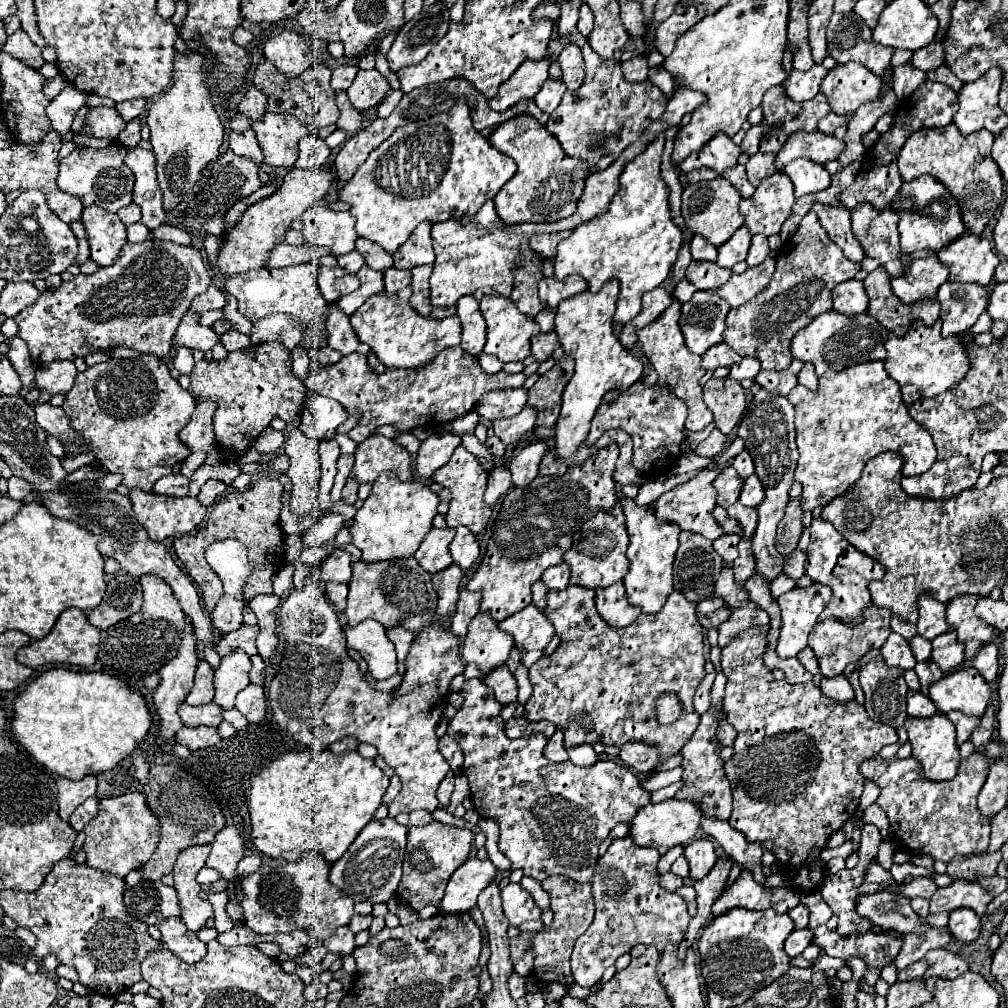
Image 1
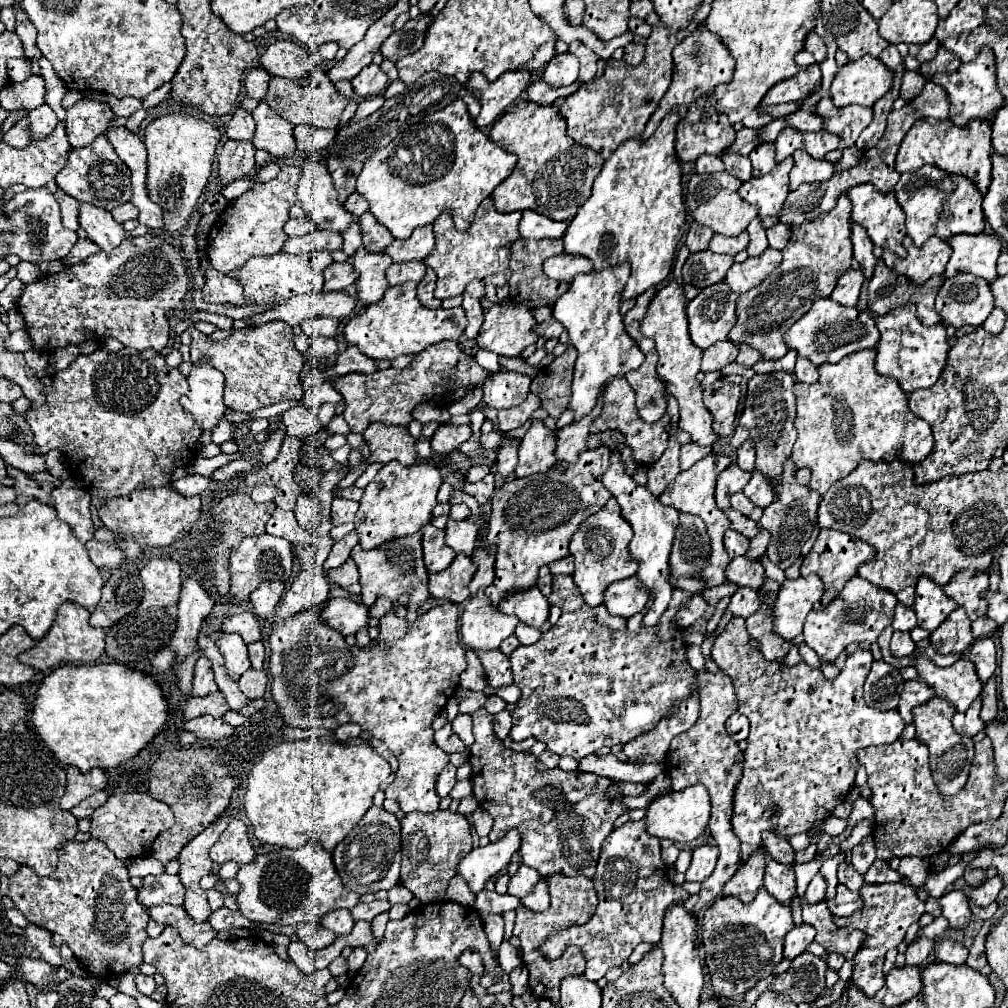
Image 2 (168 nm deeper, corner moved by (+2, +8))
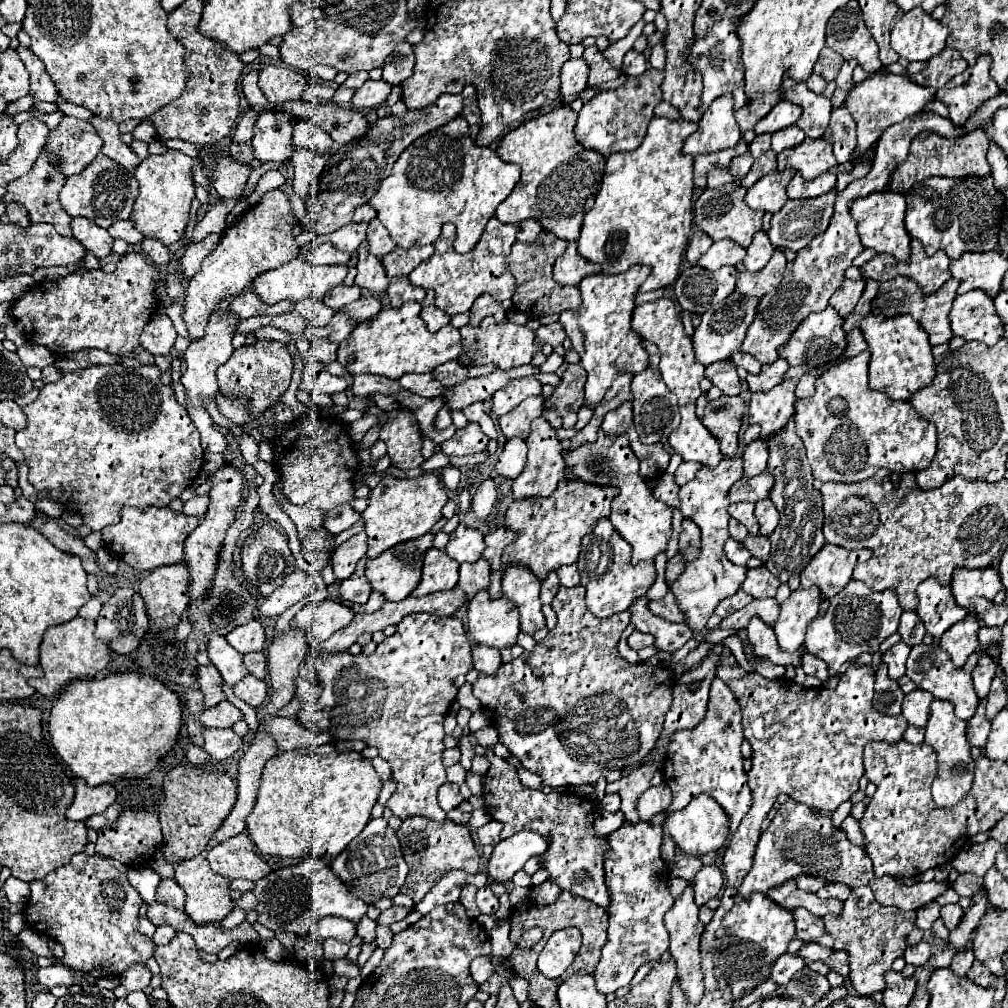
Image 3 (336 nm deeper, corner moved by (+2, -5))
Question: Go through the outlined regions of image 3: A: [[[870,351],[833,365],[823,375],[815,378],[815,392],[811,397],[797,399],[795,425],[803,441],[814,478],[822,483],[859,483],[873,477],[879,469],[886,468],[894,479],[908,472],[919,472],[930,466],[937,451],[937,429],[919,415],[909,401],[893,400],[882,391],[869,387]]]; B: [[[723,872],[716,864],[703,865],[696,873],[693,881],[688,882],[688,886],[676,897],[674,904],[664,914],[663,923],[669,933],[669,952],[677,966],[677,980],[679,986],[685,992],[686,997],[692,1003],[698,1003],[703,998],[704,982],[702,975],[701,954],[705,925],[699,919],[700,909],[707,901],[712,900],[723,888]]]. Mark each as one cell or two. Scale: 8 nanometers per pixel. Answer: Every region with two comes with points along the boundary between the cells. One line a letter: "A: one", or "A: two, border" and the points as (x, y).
A: one
B: two, border (691, 881), (694, 901), (700, 908)

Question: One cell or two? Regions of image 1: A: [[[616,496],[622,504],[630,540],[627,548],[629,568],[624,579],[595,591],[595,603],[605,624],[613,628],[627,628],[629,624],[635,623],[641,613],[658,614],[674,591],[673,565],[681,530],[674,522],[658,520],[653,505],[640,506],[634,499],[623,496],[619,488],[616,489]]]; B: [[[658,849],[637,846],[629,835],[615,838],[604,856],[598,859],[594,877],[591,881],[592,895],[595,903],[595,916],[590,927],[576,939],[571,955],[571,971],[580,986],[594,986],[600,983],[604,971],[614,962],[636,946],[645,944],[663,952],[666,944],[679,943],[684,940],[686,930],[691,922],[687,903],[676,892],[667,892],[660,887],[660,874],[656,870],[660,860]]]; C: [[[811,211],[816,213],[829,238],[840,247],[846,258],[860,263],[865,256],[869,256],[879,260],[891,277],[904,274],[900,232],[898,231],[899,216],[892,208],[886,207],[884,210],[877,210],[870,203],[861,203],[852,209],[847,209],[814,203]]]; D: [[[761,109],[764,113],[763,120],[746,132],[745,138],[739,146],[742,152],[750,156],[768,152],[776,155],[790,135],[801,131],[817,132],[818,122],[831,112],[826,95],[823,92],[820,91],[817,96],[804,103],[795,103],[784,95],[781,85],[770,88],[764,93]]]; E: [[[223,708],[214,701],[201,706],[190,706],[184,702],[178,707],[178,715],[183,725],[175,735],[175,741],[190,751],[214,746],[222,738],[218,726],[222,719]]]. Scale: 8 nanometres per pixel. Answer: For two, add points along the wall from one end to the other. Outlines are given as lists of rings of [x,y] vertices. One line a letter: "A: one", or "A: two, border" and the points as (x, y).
A: two, border (621, 581), (626, 597), (633, 604), (637, 605), (642, 612)
B: one
C: two, border (851, 209), (851, 232), (860, 242), (866, 255)
D: one
E: two, border (183, 725), (211, 725), (217, 727)

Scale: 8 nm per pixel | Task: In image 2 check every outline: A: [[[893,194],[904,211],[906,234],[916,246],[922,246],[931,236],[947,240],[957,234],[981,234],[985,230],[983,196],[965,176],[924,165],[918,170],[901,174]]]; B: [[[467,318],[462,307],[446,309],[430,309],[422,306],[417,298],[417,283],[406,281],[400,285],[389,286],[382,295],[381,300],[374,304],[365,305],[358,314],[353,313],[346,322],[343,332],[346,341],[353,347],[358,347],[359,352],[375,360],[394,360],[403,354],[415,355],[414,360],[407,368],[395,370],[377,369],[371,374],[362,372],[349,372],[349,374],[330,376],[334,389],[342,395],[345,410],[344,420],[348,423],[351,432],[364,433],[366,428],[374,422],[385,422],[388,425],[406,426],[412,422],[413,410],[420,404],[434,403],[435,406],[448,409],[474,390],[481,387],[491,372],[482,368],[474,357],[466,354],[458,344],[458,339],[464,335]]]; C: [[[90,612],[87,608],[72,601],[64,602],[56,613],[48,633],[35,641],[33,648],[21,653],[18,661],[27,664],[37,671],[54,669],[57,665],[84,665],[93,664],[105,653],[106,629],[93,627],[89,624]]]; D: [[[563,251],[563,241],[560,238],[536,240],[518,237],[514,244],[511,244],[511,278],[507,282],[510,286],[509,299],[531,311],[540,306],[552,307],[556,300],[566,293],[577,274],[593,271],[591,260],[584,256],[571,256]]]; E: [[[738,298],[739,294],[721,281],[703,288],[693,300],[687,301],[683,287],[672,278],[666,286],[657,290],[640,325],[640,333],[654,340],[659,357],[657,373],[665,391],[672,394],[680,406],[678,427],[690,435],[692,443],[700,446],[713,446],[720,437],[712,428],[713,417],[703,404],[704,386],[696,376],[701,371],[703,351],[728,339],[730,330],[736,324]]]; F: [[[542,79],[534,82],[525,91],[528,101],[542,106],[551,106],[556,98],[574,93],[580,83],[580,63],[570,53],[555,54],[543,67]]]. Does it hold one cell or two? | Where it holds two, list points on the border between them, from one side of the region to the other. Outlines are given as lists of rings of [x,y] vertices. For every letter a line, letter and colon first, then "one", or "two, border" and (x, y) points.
A: one
B: two, border (456, 341), (446, 339), (430, 343), (415, 355)
C: one
D: two, border (562, 253), (560, 252), (548, 257), (543, 262), (542, 272), (552, 279), (568, 285)
E: two, border (687, 301), (685, 313), (688, 335), (702, 351)
F: two, border (577, 80), (570, 85), (559, 87), (552, 87), (540, 81)

